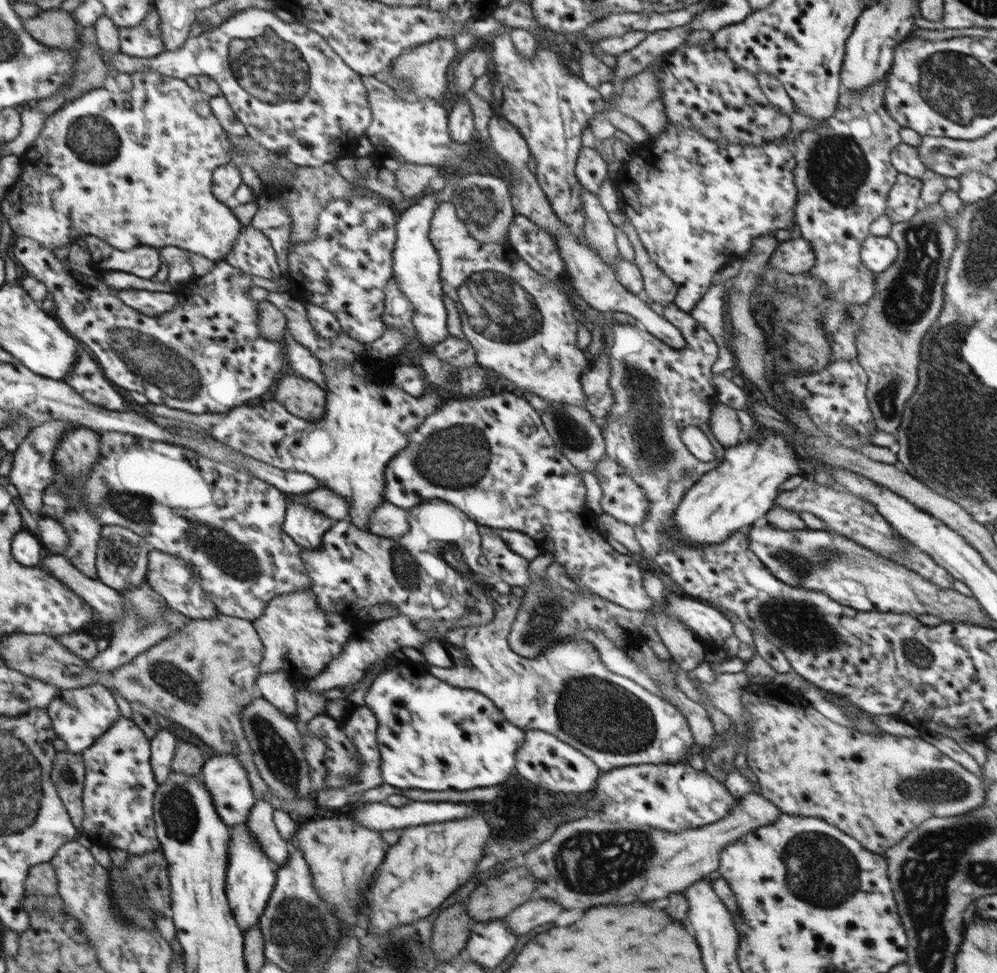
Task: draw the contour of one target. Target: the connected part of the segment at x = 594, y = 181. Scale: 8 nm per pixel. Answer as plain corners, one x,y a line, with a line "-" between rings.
583,147
578,154
575,176
578,183
592,194
598,195
608,175
607,164
594,149

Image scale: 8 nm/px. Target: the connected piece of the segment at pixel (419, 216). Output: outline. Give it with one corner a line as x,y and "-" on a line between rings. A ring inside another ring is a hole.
429,190
411,208
408,208
397,221
397,239
393,250
393,278
396,285
413,302
414,314
411,321
415,326
417,343
436,344
448,335
447,310
444,304
444,292
440,284
439,254
429,237
429,228
436,208
441,203
434,199
435,192

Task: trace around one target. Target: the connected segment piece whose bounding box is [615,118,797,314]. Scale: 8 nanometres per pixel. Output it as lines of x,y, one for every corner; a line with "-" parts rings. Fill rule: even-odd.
667,118
667,124
662,129
662,132
658,134
658,138
656,140
647,140
645,143
642,143
638,149
635,149
633,151
634,155
639,155
644,159
644,162
646,162
646,166
648,168
644,168
644,170
640,170
638,174
632,174
630,176
630,172
627,172
625,169
618,173
618,176
615,178
615,184
617,185
618,195
620,198
620,212
622,212
624,215
626,215
627,218
630,219
630,223
632,223
632,226
635,226
636,232
639,234
640,240
642,241
642,244
644,245
644,248
647,250
647,253
650,255
650,258
669,276
670,280
678,286
678,295
676,295
675,298
675,305
680,308
680,310
683,310
687,314
694,308
694,305
697,303
697,300
699,298
702,298
706,292
708,292
709,288
712,286
712,280
713,280
713,274
718,270
724,267
732,258
735,258
736,256
744,255
749,248
752,246
753,240
755,238
758,238
759,236
770,236
773,235
774,230
786,230
793,228
793,224
795,224
795,205
797,204
797,190
794,184
793,180
793,171
796,167
795,162
795,156
790,153
790,150
788,150
788,144
784,142
784,138
780,139
774,139
772,142
766,142
766,144
762,144
762,146
740,146
740,144
730,144
728,142
728,139
718,139
718,140
712,140
710,138
706,138
706,136
702,136
700,132
696,132
695,128
686,128
686,127
677,127
670,122
668,122

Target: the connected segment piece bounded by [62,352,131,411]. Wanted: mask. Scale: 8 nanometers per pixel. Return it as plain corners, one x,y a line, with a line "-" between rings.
89,352
81,354
73,370
63,378
64,382
81,394
88,402
108,410
128,411
130,402
126,401
105,377
103,370

